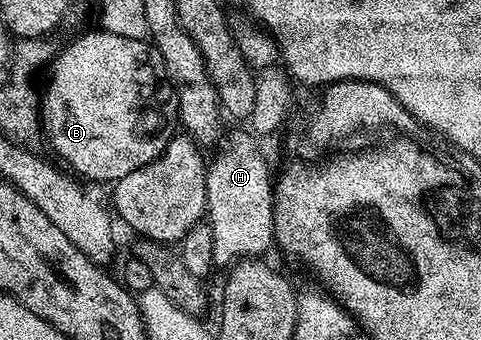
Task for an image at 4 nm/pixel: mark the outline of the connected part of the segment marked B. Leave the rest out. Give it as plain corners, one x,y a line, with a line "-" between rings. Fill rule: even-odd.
104,30
96,31
83,33
78,40
71,41
62,52
60,49
54,55
39,107
44,135
49,135
50,146
61,155
66,164
64,167
70,173
78,172
73,174
82,181
116,182
131,174
131,170
149,164
169,145
179,128
178,95
165,71
164,60
152,43
123,38

